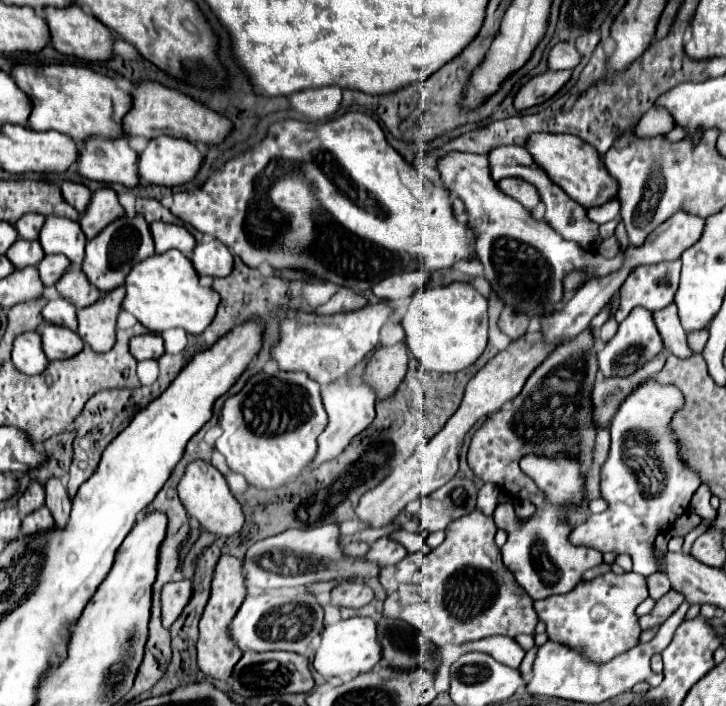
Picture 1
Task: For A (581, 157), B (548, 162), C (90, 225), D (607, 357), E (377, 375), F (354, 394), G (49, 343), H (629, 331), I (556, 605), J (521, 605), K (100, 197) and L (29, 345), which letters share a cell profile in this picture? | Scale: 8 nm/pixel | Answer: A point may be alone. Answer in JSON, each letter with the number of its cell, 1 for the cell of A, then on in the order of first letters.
{"A":1,"B":1,"C":2,"D":3,"E":4,"F":5,"G":6,"H":3,"I":7,"J":8,"K":2,"L":9}

